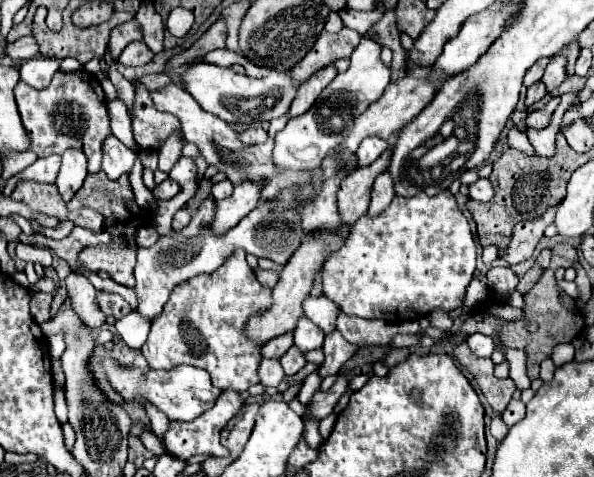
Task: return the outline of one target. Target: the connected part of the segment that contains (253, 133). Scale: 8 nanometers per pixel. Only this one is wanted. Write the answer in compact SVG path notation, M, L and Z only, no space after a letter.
M254 126L254 128L248 128L240 134L240 140L246 142L246 144L262 144L266 140L266 130L260 128L260 126Z

